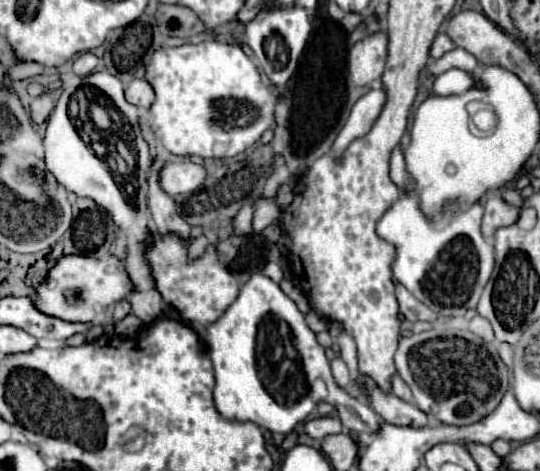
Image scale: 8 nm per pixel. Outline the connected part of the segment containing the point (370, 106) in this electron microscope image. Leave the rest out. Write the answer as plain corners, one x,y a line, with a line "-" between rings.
372,89
372,91
368,91
364,97
360,97
356,101
346,125
342,127
342,131
338,133
338,137
334,141
334,147
332,147
334,159
342,159
346,147
354,139
364,137
370,131
372,123
380,115
380,109
382,109
384,101
386,101
386,95
384,95
382,89

